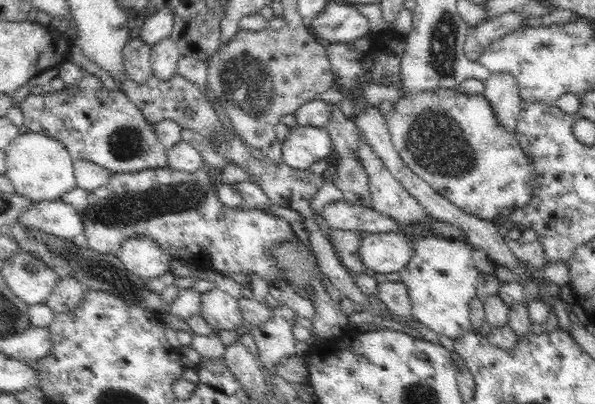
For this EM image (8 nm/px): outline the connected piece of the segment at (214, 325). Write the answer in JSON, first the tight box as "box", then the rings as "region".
{"box":[199,288,243,334],"region":[[[219,288],[201,293],[199,314],[217,334],[219,330],[243,331],[243,315],[237,299]]]}

